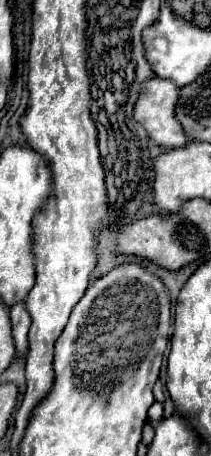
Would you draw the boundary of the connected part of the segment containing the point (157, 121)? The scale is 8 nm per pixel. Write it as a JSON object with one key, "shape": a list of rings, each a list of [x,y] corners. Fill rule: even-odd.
{"shape":[[[148,79],[140,87],[140,95],[132,109],[132,119],[136,119],[148,133],[148,137],[162,149],[182,147],[188,143],[180,123],[176,123],[176,95],[180,87],[166,79]]]}

